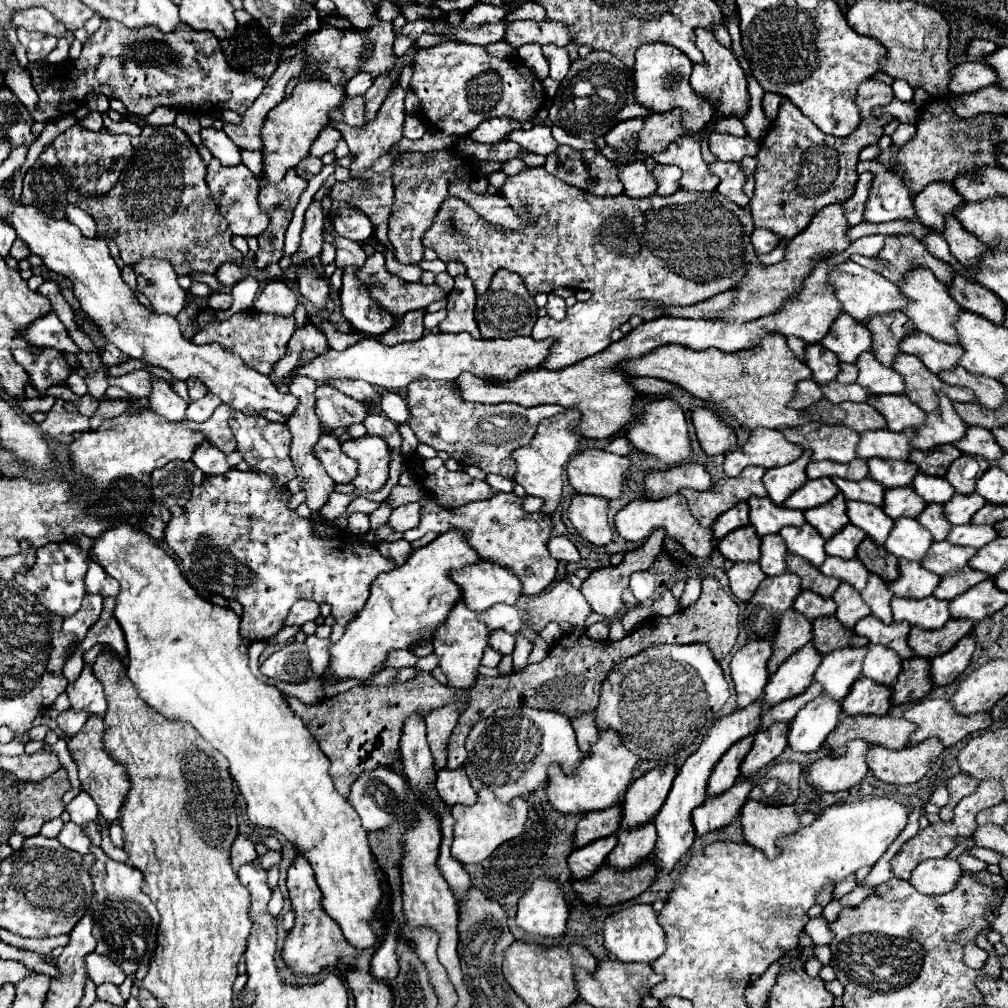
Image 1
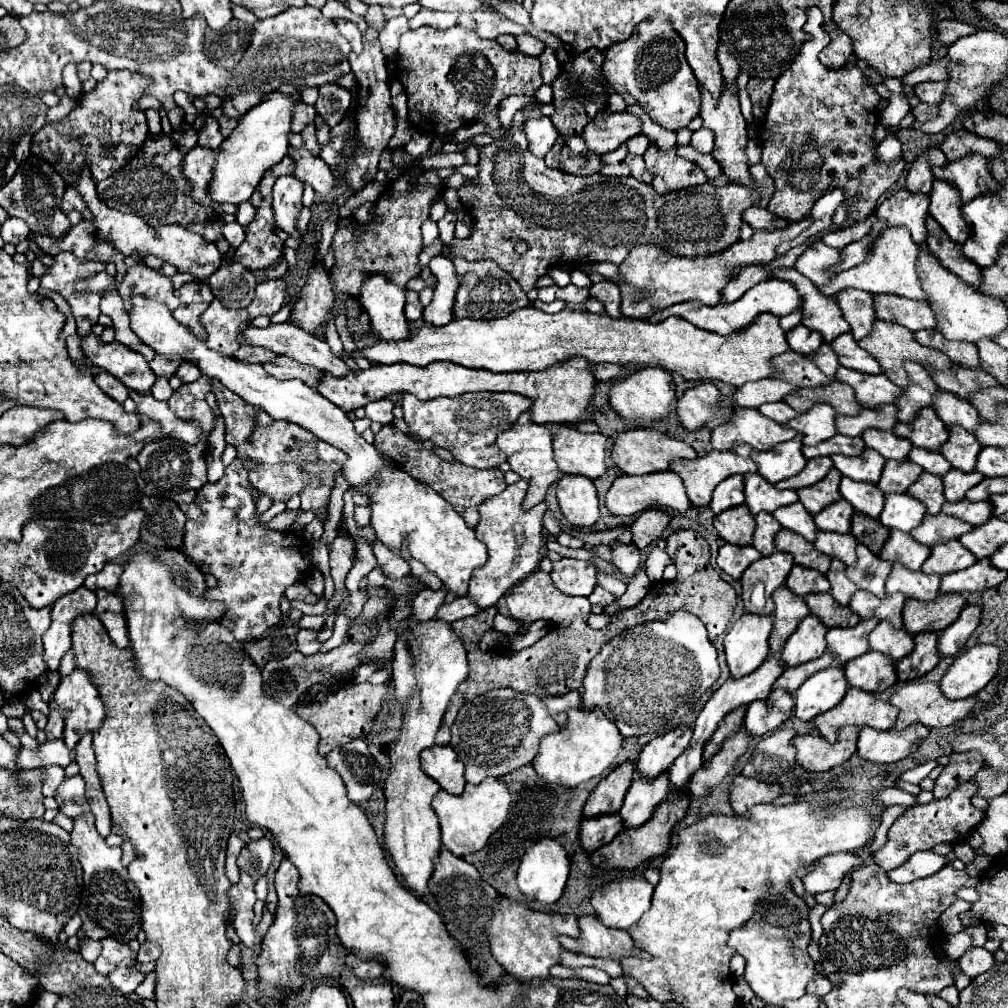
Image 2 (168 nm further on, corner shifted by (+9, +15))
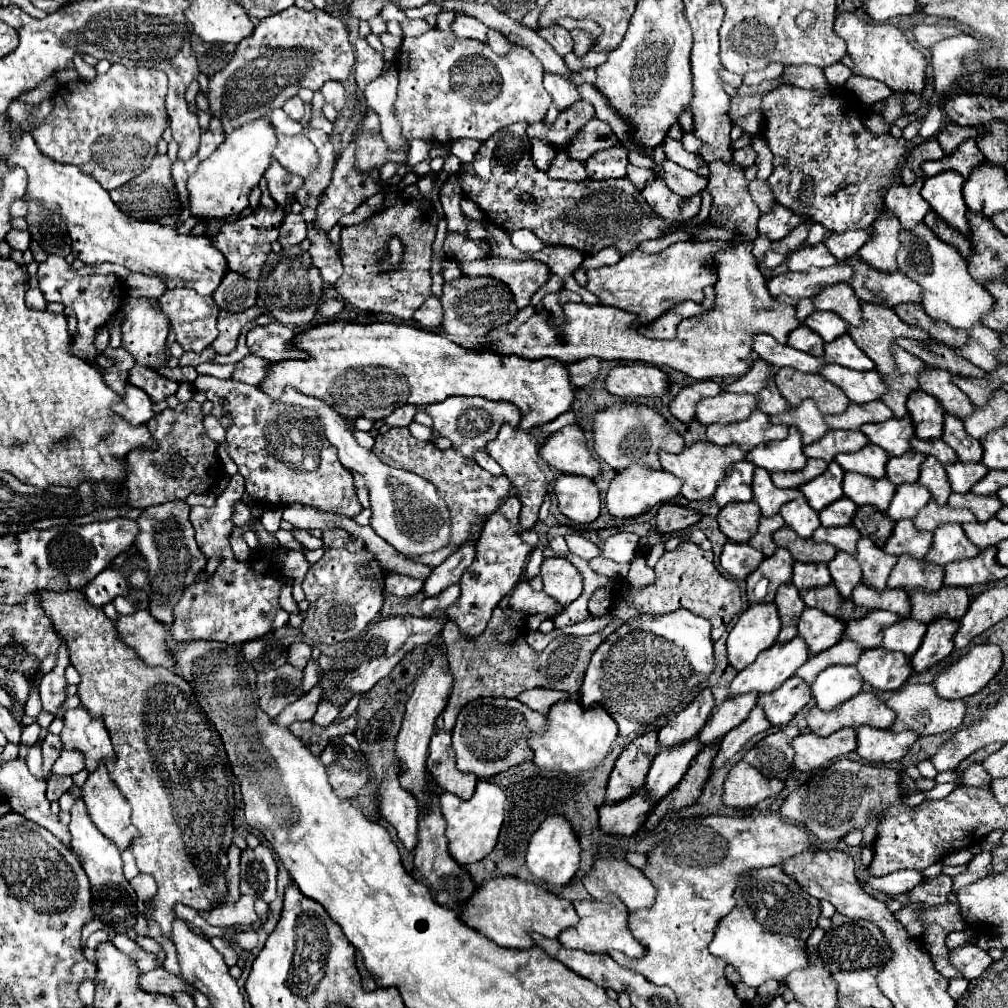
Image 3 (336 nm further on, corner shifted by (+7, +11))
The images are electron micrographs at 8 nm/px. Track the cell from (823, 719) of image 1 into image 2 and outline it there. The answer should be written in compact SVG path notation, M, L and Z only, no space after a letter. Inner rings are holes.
M827 667L811 675L795 693L793 715L801 721L811 721L817 715L833 709L847 691L847 679L843 669Z

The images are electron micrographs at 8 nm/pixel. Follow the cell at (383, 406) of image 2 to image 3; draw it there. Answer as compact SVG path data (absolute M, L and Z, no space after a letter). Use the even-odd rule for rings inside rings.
M403 405L395 409L389 417L385 417L385 423L391 427L409 427L413 423L413 417L417 413L415 405Z

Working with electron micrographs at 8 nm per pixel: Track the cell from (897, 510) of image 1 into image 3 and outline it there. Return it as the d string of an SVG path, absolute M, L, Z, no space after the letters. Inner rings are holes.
M913 449L909 453L903 453L903 457L889 457L889 461L885 465L887 479L893 485L915 483L919 479L919 469L921 469L923 461L925 461L923 453L915 453Z

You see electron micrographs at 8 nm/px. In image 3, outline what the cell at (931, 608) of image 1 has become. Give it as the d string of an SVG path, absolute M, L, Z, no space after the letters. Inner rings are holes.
M899 557L889 575L887 587L903 587L907 591L923 587L925 591L937 591L943 587L943 567L931 565L929 561L915 561L915 557Z

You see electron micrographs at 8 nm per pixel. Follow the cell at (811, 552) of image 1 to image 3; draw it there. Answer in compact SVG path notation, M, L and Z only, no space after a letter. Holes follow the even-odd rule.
M799 497L791 503L785 503L781 507L781 517L785 523L799 535L799 537L811 537L813 531L821 525L815 509L809 507L805 497Z

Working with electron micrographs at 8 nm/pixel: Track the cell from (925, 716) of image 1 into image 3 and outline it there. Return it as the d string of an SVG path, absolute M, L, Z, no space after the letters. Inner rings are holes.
M923 683L903 685L889 697L887 707L893 709L897 715L895 723L891 725L891 731L895 731L895 733L913 729L919 735L935 735L935 733L943 733L949 729L957 729L965 717L965 703L961 699L959 701L941 699L931 685L923 685Z

